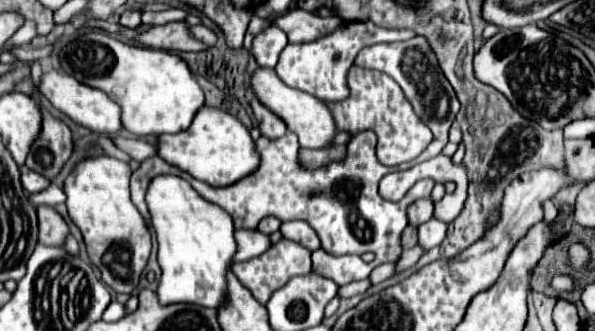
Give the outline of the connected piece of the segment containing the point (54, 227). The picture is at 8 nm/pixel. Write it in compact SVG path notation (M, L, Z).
M38 206L38 222L40 222L40 244L64 246L70 230L58 212L54 212L50 206Z

